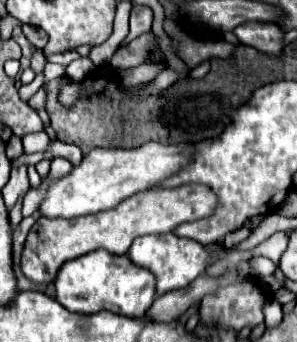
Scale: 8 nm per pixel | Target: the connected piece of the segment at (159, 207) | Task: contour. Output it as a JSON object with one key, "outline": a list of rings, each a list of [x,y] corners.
{"outline":[[[182,185],[136,193],[124,199],[118,207],[92,215],[82,215],[74,219],[40,217],[36,225],[30,229],[28,239],[24,243],[22,271],[34,283],[52,283],[60,265],[68,259],[86,255],[96,249],[106,249],[114,255],[126,255],[136,237],[170,233],[182,223],[212,217],[216,205],[218,205],[216,193],[206,185]]]}

